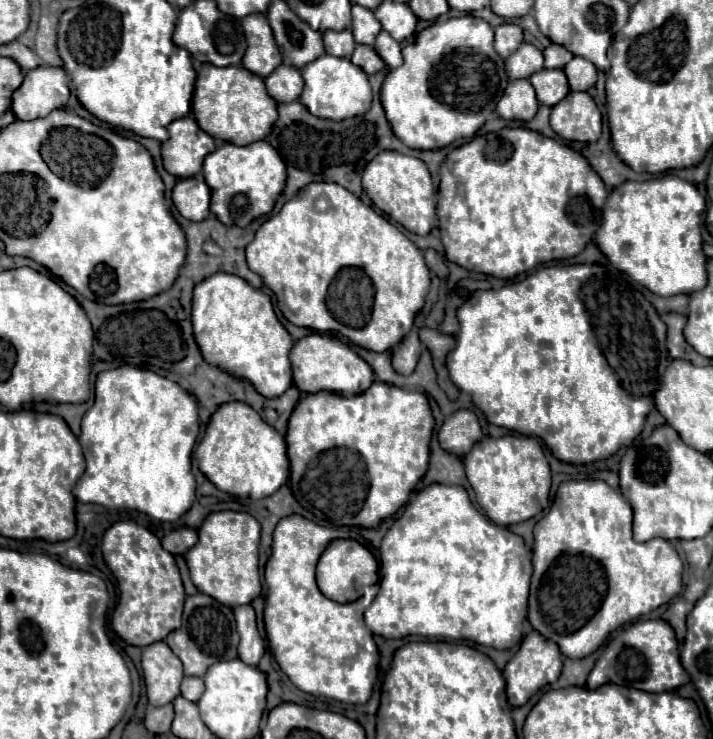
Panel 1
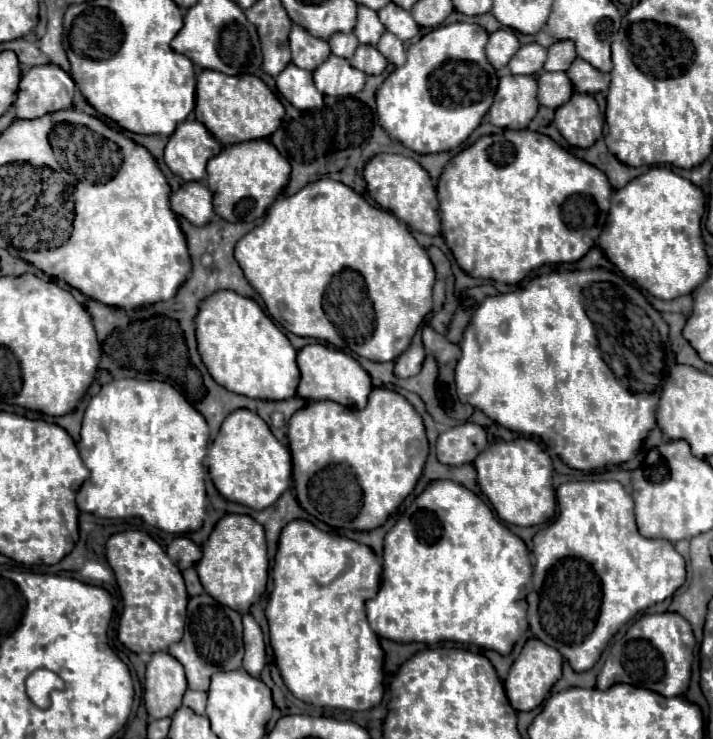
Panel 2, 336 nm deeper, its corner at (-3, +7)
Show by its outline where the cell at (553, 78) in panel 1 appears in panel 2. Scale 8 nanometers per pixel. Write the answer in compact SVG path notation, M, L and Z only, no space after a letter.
M540 71L538 75L538 101L540 105L556 109L566 103L572 95L572 85L566 73L548 73Z

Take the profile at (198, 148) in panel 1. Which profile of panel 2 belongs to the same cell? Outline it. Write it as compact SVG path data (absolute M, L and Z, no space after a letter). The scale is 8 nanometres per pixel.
M182 121L182 125L170 135L164 149L164 161L170 171L184 181L202 181L206 179L208 159L218 155L220 149L222 145L202 123Z

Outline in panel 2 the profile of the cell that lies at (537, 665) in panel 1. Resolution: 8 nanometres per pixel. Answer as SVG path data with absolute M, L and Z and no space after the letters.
M536 637L528 639L526 645L522 647L518 659L512 663L510 673L504 681L506 695L512 703L512 707L516 711L532 711L534 707L538 707L546 699L546 695L550 693L552 685L560 679L560 675L562 675L562 655L554 647L542 643Z

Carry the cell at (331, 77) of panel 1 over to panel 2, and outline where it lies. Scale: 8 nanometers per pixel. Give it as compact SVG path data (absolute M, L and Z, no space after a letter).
M330 55L314 73L314 85L324 95L348 97L364 89L366 73L354 69L348 59Z

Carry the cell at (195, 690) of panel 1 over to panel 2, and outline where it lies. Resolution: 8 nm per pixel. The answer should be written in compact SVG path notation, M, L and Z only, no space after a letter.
M186 689L184 693L184 705L194 709L198 715L204 715L204 709L206 709L206 691L194 691L194 689Z

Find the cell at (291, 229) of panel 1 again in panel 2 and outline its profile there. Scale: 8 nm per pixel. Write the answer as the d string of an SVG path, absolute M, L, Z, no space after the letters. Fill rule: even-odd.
M320 179L308 183L292 197L278 199L268 209L264 223L260 227L254 227L236 243L234 257L240 263L248 283L258 291L270 315L282 327L300 337L328 341L370 361L394 361L410 345L410 339L414 337L422 319L432 311L432 287L436 273L428 259L428 253L418 245L408 227L402 225L392 213L372 207L364 197L360 197L354 189L340 181ZM342 267L356 269L364 277L366 287L370 287L370 299L376 313L374 335L358 347L348 347L346 341L338 345L338 331L322 309L322 295L332 277L340 273Z

